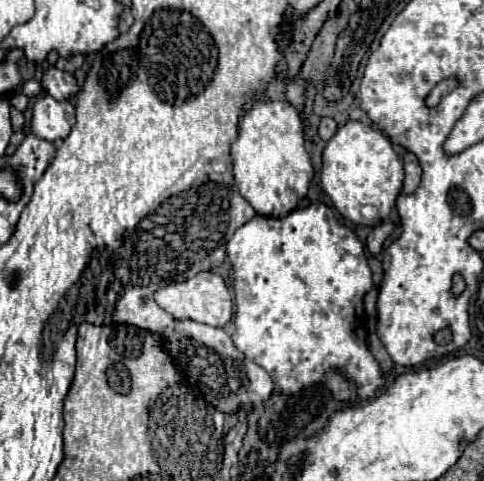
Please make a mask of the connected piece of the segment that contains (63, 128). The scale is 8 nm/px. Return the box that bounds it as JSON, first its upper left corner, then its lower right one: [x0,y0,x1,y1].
[32,94,74,142]

